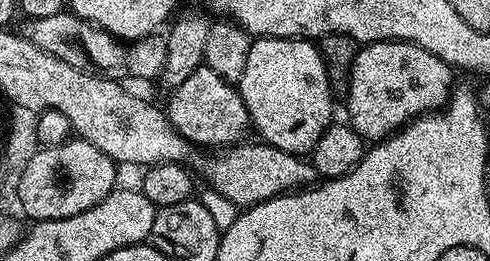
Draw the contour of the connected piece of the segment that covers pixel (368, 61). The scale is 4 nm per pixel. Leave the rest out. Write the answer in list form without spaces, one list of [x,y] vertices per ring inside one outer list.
[[[403,40],[364,43],[351,63],[349,90],[345,97],[346,119],[364,141],[386,140],[412,120],[442,109],[453,95],[451,75],[450,64],[416,44],[406,44]]]

